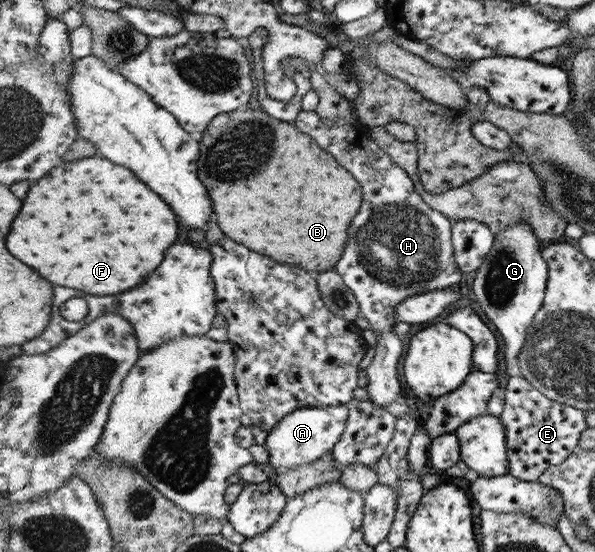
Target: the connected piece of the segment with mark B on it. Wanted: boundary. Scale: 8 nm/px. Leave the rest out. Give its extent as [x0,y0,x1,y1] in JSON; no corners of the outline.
[200,109,362,272]

